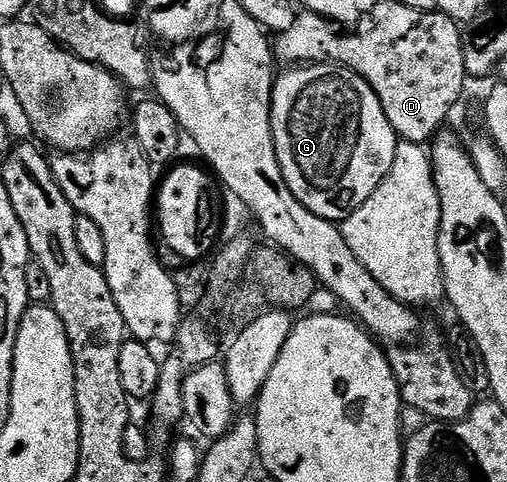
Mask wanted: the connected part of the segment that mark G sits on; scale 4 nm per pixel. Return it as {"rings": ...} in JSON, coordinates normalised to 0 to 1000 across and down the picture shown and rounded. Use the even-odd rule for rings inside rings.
{"rings":[[[649,129],[598,133],[588,141],[560,145],[566,147],[560,154],[556,147],[544,160],[542,178],[535,187],[535,263],[538,266],[542,305],[546,307],[546,332],[554,340],[562,382],[570,382],[570,398],[578,398],[578,407],[586,407],[586,415],[594,415],[594,423],[602,423],[602,432],[609,432],[609,440],[617,440],[651,461],[675,465],[694,440],[704,432],[712,432],[712,423],[720,423],[720,415],[728,415],[728,407],[736,407],[744,382],[751,382],[751,373],[759,373],[767,349],[775,349],[775,324],[783,324],[783,307],[791,288],[781,278],[775,257],[767,257],[767,249],[759,241],[759,224],[751,224],[751,207],[744,207],[732,176],[712,158],[704,158],[704,149]]]}

